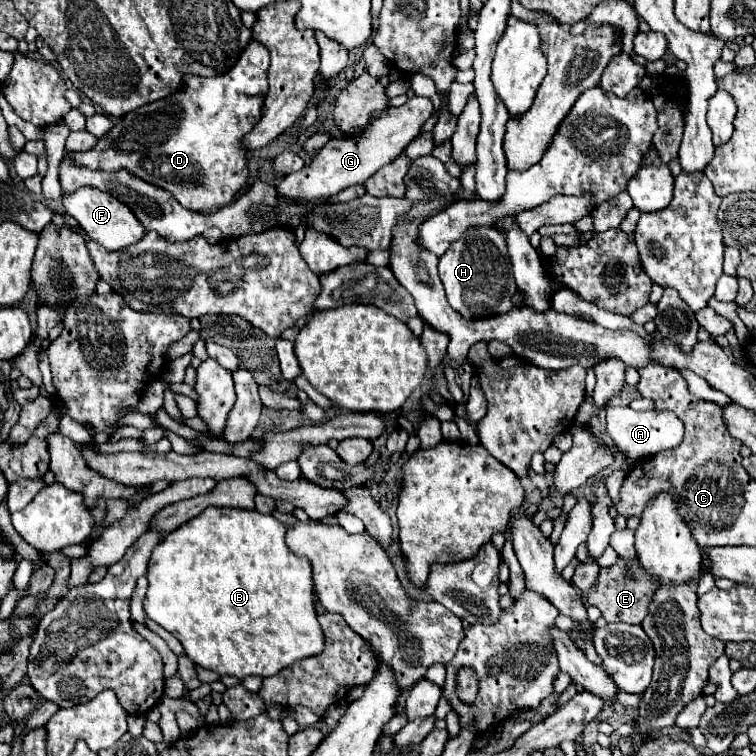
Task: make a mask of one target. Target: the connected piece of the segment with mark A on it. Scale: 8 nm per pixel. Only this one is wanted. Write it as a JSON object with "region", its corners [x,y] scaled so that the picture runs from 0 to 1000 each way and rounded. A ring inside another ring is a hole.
{"region":[[[806,538],[806,575],[816,591],[816,597],[829,607],[840,610],[845,604],[869,602],[872,597],[890,594],[903,581],[903,560],[888,544],[837,544],[835,538]]]}

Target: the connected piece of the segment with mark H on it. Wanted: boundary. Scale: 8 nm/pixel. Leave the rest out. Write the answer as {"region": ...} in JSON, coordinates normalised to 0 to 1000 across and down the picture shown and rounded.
{"region":[[[626,300],[618,306],[618,313],[610,313],[604,321],[599,321],[589,337],[581,340],[581,364],[591,388],[591,398],[612,422],[644,422],[652,417],[665,417],[679,409],[676,393],[681,390],[684,380],[679,374],[679,358],[676,358],[676,343],[668,324],[665,311],[652,300]]]}

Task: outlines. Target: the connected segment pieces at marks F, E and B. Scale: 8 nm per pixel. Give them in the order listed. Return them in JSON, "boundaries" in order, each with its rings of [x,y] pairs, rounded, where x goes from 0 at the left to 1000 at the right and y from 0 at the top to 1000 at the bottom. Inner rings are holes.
{"boundaries":[[[[104,247],[97,255],[86,255],[83,276],[112,303],[112,308],[123,319],[134,321],[142,332],[157,332],[157,329],[165,329],[171,324],[181,321],[181,316],[187,316],[187,311],[192,306],[189,298],[184,295],[184,290],[176,284],[176,279],[168,271],[163,271],[149,258],[131,253],[126,247]]],[[[821,737],[816,739],[813,747],[808,750],[795,750],[792,761],[790,761],[790,771],[784,774],[784,779],[774,787],[774,795],[779,800],[787,800],[795,811],[798,811],[798,819],[806,821],[806,824],[848,824],[856,813],[856,803],[864,792],[864,784],[874,776],[874,771],[853,758],[853,753],[848,750],[848,745],[843,745],[843,737],[835,739],[835,742],[824,742],[821,745]],[[827,755],[835,758],[835,766],[827,763]]],[[[276,671],[266,676],[255,689],[239,694],[229,708],[221,708],[200,731],[197,750],[194,750],[194,766],[197,766],[197,779],[192,790],[192,811],[200,821],[213,827],[218,835],[229,837],[239,853],[245,856],[247,869],[276,888],[284,888],[290,893],[308,893],[313,898],[324,898],[329,893],[343,893],[343,896],[358,896],[366,888],[388,880],[396,872],[419,866],[427,861],[427,840],[425,840],[425,827],[419,821],[417,800],[414,800],[414,758],[409,755],[409,745],[403,739],[388,734],[377,718],[377,705],[380,697],[369,692],[361,681],[345,681],[337,673],[311,673],[311,671]]]]}

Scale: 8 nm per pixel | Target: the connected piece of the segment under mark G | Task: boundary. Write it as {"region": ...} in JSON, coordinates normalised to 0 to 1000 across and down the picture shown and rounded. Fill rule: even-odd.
{"region":[[[544,128],[530,142],[515,142],[499,152],[493,152],[488,171],[475,179],[475,184],[443,184],[435,187],[419,205],[414,208],[411,218],[401,221],[401,226],[366,237],[366,255],[385,261],[385,263],[435,263],[448,253],[483,242],[493,229],[499,229],[507,218],[517,216],[530,200],[557,176],[560,163],[573,152],[573,134],[565,128]]]}

